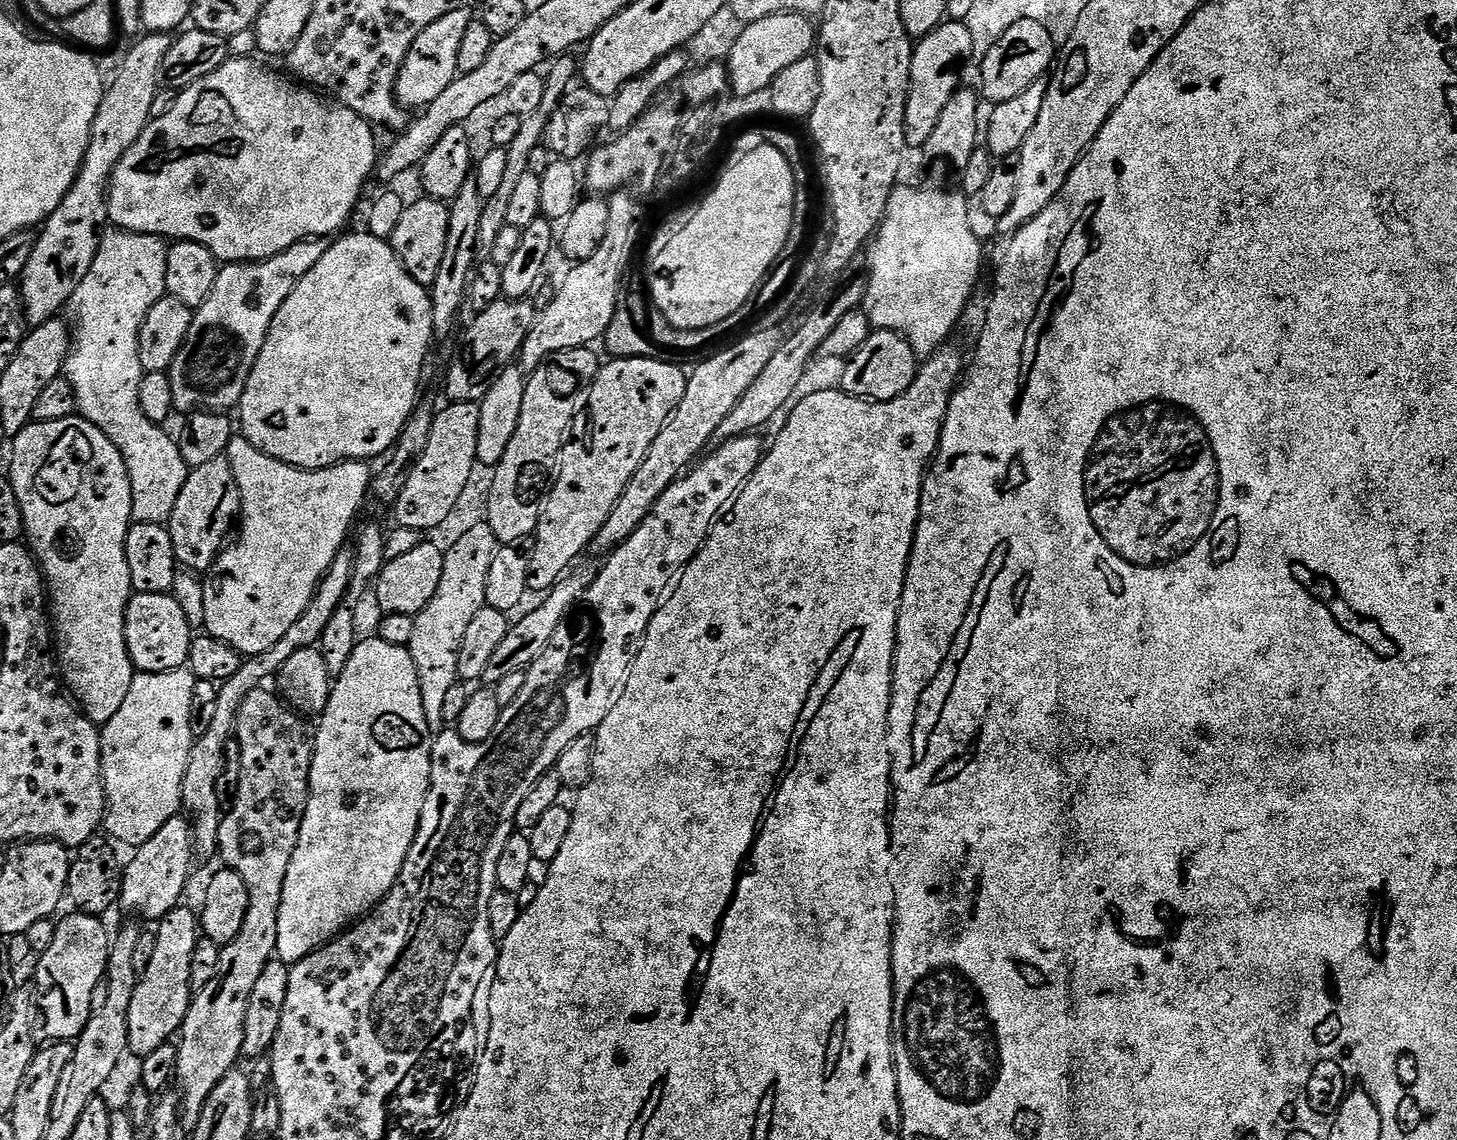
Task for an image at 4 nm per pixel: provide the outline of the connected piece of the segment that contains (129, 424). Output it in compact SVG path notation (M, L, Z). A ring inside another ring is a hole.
M123 230L105 231L100 238L98 254L90 270L86 270L86 278L78 282L78 290L74 290L70 301L70 324L74 331L72 348L62 373L70 386L74 386L77 413L98 426L98 430L102 430L102 434L106 434L106 438L118 446L118 454L122 454L122 462L126 462L126 470L130 474L132 519L138 524L167 525L174 502L178 502L178 494L182 494L182 486L186 486L190 471L180 453L179 443L173 437L171 440L161 425L150 422L150 418L142 414L142 406L138 406L138 386L142 386L145 373L138 358L138 334L150 306L154 306L154 302L166 294L168 250L169 245L158 236Z

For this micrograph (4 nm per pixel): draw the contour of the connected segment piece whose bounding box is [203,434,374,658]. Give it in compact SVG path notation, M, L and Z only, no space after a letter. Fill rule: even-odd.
M233 435L232 441L228 444L226 453L230 466L234 470L234 478L238 482L238 490L240 491L240 515L238 520L238 532L240 528L240 541L237 544L229 543L221 552L217 560L212 564L211 570L206 573L206 579L203 581L204 593L206 594L206 622L203 631L207 635L218 638L222 642L226 642L226 646L230 646L241 657L247 658L262 654L262 650L270 650L270 646L274 646L274 642L278 642L278 638L282 638L282 634L286 634L286 630L290 630L290 626L294 626L294 622L298 622L298 618L302 618L302 610L306 610L306 606L310 606L310 602L316 593L316 587L320 585L320 580L326 574L326 570L330 570L330 562L334 562L334 558L345 547L348 531L352 528L352 523L356 520L356 515L360 512L360 507L364 504L364 495L369 495L373 469L367 463L359 460L346 460L342 464L336 464L333 468L323 468L322 470L306 470L305 468L295 468L286 462L276 460L273 456L267 456L262 450L258 450L250 441L244 439L243 435Z

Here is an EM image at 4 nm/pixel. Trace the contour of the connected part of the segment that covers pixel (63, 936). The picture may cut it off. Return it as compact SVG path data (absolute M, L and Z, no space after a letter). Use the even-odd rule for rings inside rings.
M73 911L71 915L57 923L50 950L39 953L35 961L34 995L38 1011L34 1031L44 1042L72 1042L84 1033L86 1022L93 1013L94 986L105 979L108 971L110 932L108 936L105 921L85 912Z

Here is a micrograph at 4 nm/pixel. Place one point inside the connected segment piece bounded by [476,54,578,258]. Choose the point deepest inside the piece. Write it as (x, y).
(531, 130)

